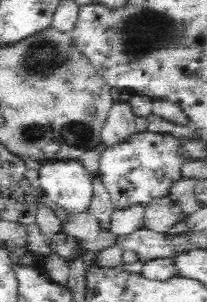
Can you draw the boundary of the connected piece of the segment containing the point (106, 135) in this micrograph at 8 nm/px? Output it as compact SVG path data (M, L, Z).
M115 101L100 132L100 143L111 147L127 142L137 133L135 118L128 102Z

